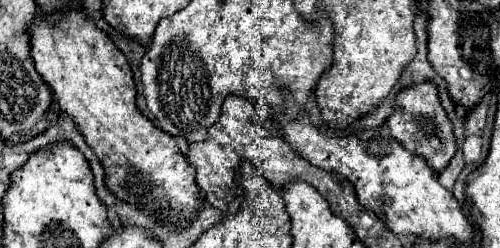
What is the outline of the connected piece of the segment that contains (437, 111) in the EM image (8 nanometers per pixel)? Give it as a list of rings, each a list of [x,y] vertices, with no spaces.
[[[421,84],[421,88],[411,88],[409,92],[401,92],[397,96],[395,110],[387,126],[391,130],[391,136],[399,140],[401,146],[405,146],[405,150],[421,156],[435,174],[443,172],[457,152],[453,124],[445,116],[445,110],[437,96],[437,88],[433,88],[433,84]]]

